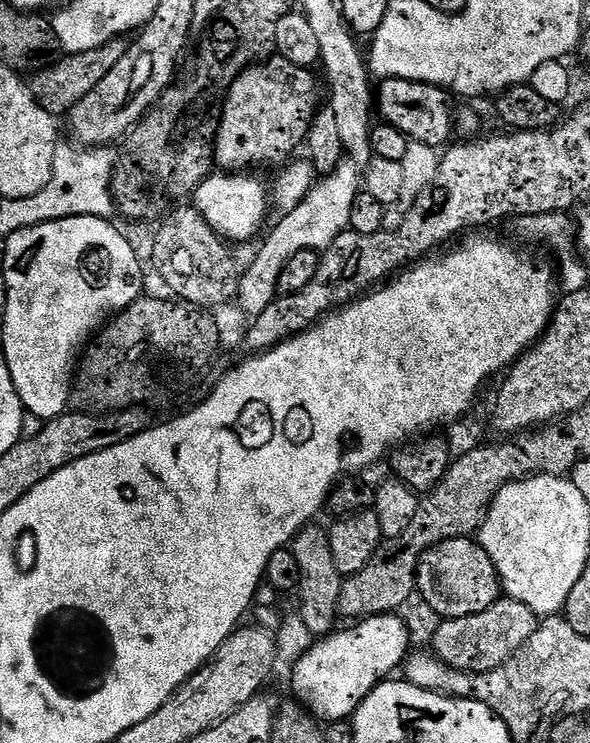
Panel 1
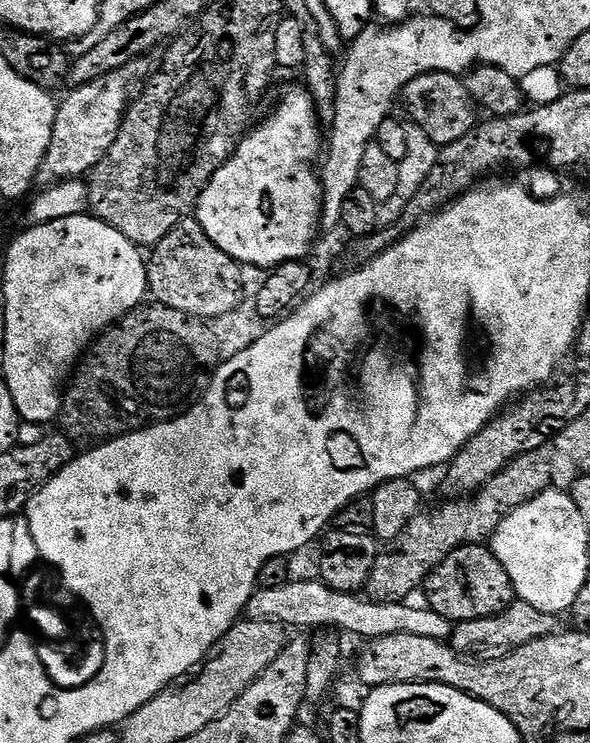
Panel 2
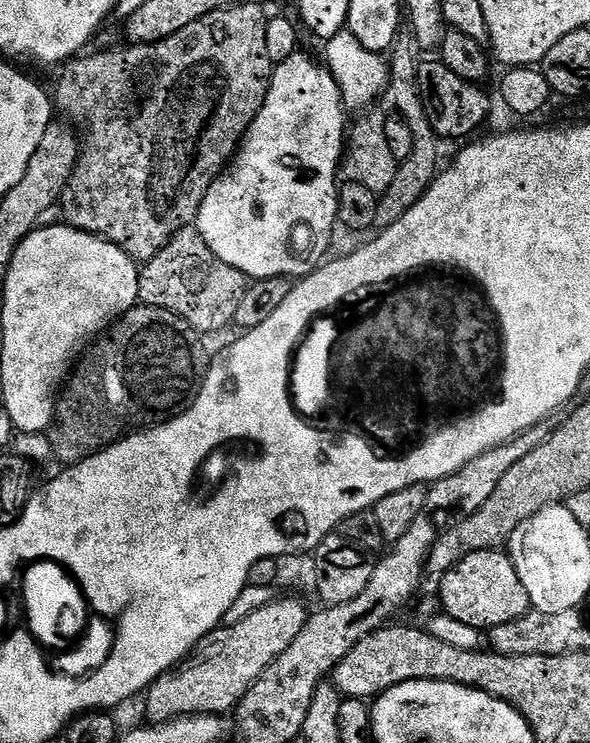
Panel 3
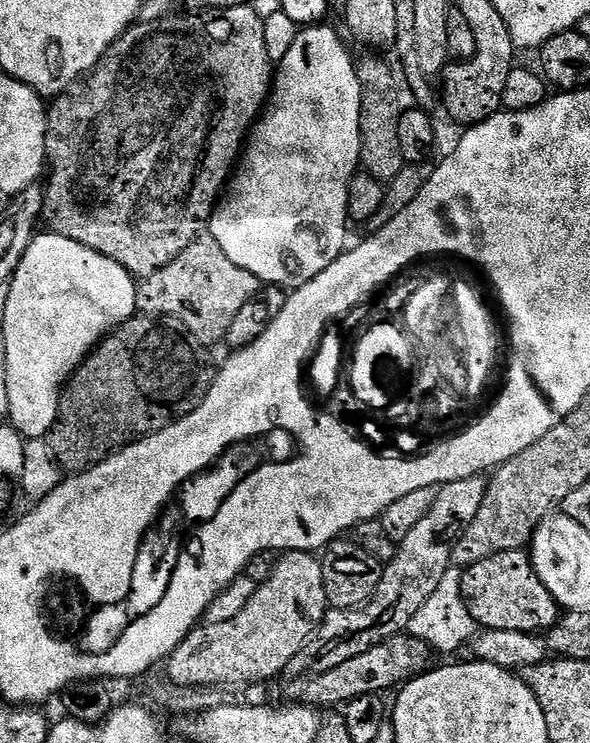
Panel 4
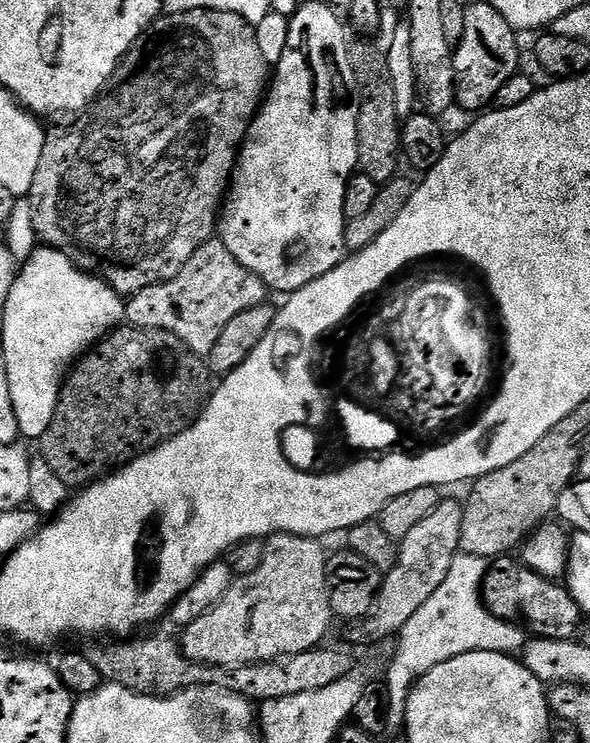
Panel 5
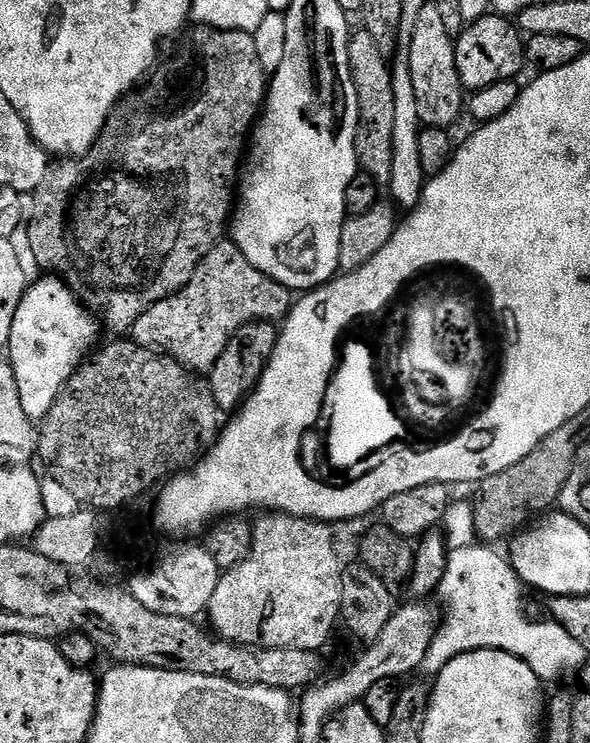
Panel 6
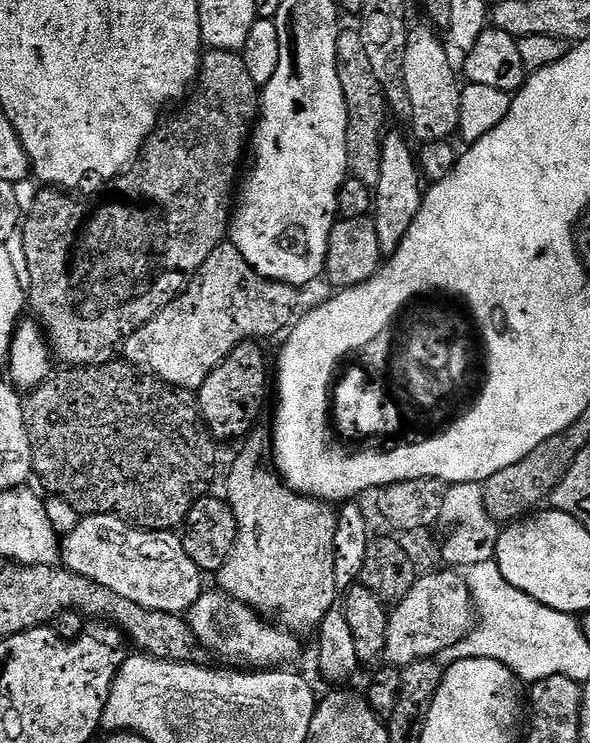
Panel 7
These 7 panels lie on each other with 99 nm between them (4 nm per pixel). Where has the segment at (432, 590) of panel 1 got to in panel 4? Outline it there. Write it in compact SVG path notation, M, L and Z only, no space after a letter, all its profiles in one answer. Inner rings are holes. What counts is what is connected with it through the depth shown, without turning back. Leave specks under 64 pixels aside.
M520 550L494 554L490 558L482 558L482 562L474 566L463 569L460 597L463 598L464 606L472 615L472 619L484 630L544 634L554 627L562 615L560 605L540 585L529 557Z

